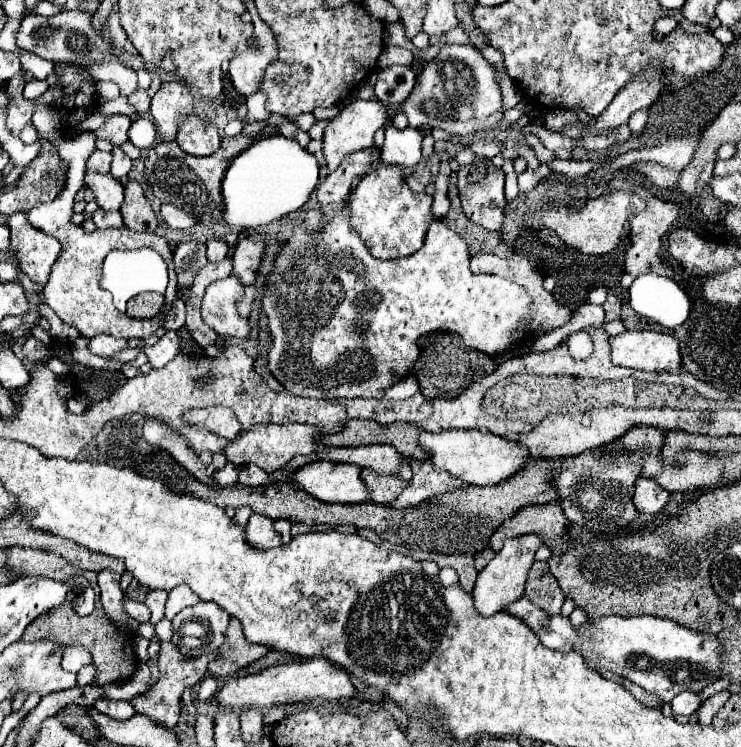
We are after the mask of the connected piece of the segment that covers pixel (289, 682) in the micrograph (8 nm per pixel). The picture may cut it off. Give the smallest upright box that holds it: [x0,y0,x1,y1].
[215,658,353,708]

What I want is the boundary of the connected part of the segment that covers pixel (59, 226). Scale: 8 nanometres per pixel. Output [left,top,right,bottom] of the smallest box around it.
[27,132,177,338]

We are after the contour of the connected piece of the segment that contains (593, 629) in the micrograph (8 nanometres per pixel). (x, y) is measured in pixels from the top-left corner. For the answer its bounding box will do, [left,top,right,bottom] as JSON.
[507,598,721,704]

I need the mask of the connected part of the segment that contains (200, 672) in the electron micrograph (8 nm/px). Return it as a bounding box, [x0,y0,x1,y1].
[131,642,219,728]

